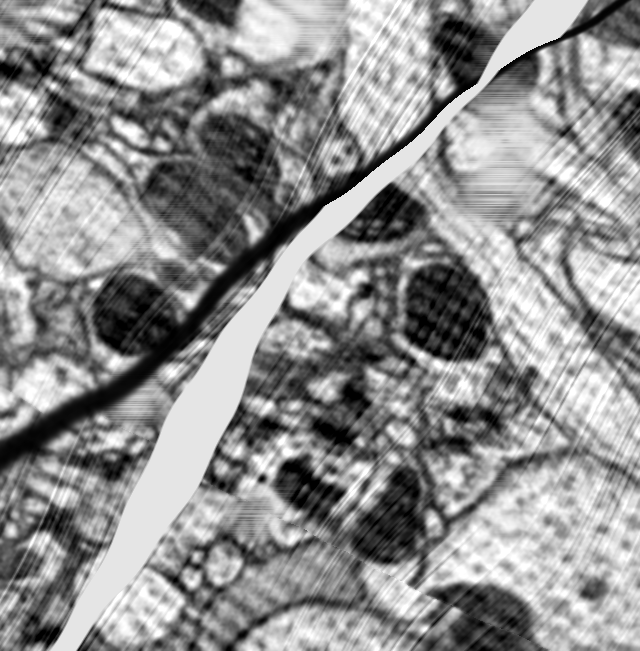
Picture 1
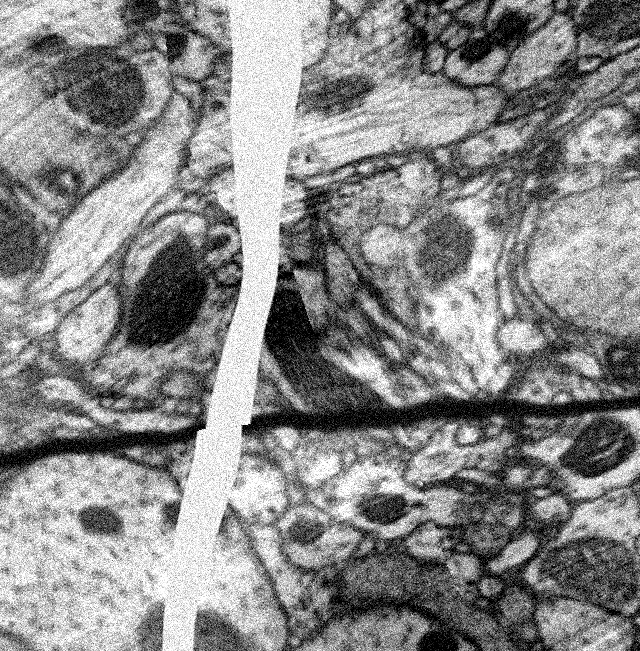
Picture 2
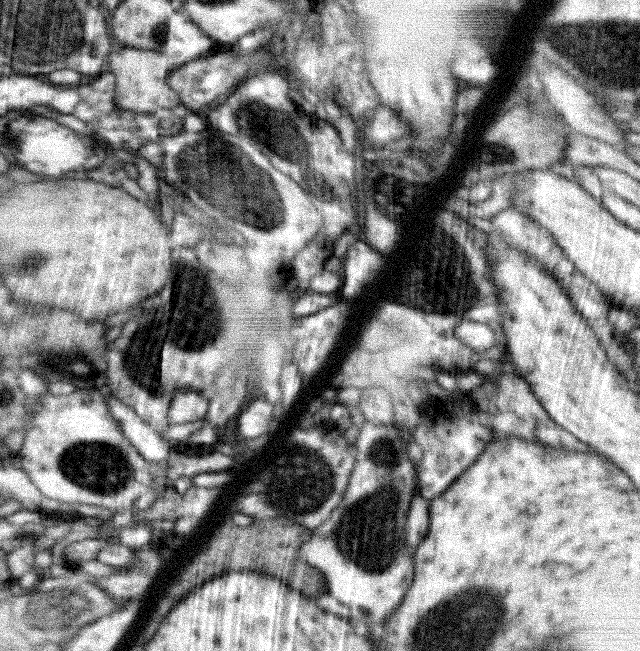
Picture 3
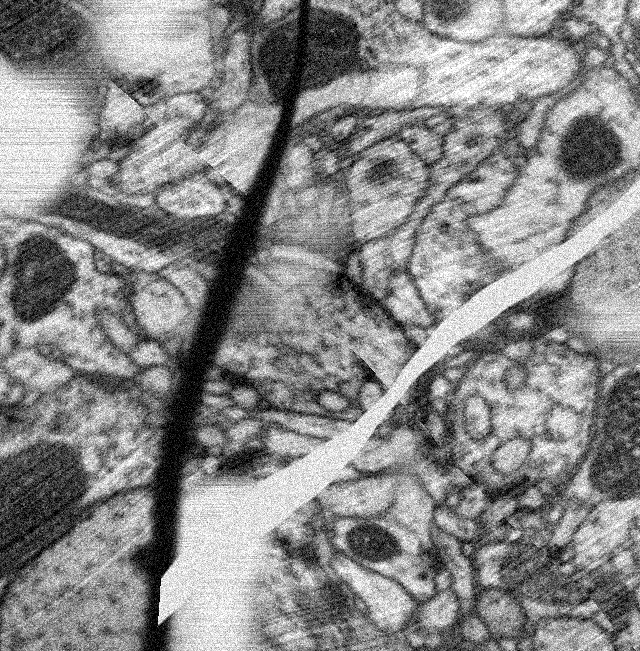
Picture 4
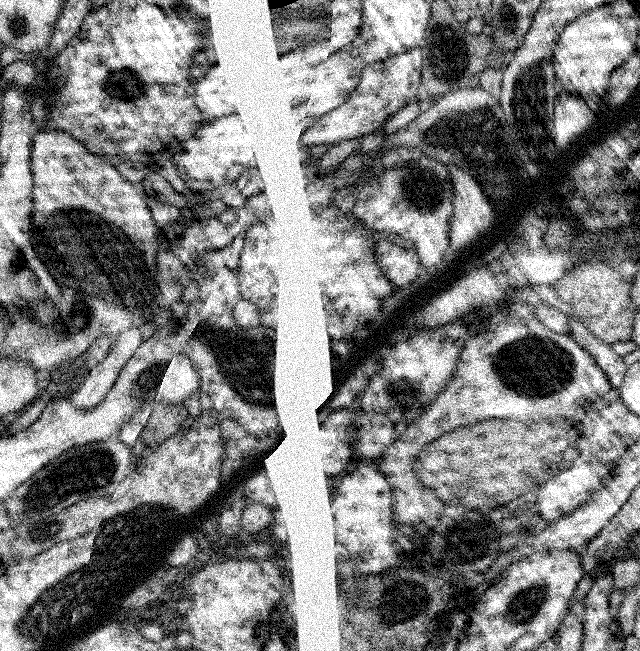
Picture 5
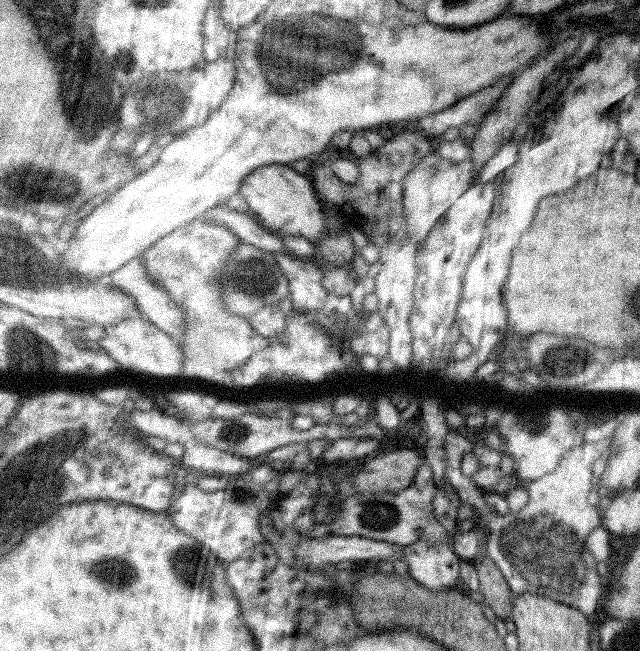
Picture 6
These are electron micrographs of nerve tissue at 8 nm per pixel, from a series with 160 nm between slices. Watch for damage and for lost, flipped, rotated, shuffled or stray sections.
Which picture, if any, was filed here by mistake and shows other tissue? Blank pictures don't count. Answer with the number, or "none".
5

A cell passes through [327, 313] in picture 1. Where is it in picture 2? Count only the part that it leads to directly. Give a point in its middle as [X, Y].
[308, 292]

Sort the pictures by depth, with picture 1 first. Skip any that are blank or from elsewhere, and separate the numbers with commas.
1, 3, 2, 6, 4

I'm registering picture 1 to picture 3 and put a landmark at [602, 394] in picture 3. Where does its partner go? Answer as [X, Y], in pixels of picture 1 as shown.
[618, 410]

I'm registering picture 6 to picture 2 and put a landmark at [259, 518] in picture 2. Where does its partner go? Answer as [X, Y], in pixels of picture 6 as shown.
[222, 545]

